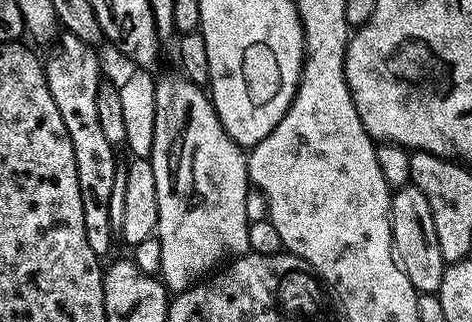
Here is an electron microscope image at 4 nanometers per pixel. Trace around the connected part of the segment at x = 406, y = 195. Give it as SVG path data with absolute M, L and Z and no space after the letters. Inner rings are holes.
M410 183L391 194L391 247L395 251L395 260L403 268L409 283L413 283L416 293L438 294L445 262L441 246L437 244L437 230L433 228L433 211L429 203L425 203L425 195Z

